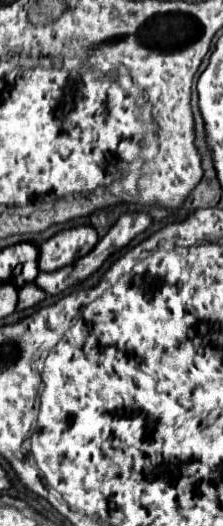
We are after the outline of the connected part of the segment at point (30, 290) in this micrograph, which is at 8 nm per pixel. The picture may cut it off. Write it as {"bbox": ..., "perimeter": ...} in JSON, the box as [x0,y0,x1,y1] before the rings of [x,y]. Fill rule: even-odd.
{"bbox":[16,284,46,310],"perimeter":[[[26,284],[18,290],[18,304],[16,310],[26,310],[32,308],[36,304],[40,304],[46,298],[46,294],[42,290],[38,290],[34,284]]]}

